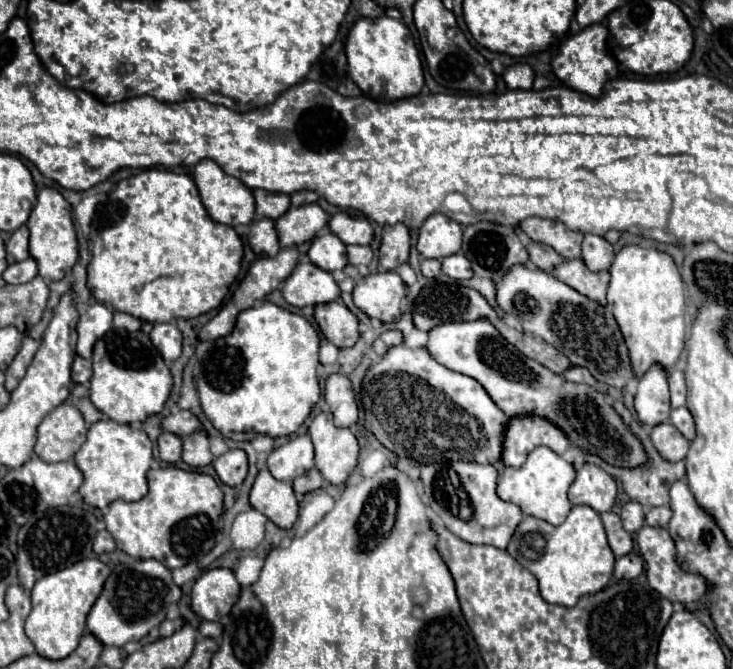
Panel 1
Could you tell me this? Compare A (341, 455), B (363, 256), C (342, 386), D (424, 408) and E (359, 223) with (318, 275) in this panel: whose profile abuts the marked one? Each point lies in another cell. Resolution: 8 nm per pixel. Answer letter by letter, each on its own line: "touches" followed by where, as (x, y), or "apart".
A: apart
B: apart
C: apart
D: apart
E: apart

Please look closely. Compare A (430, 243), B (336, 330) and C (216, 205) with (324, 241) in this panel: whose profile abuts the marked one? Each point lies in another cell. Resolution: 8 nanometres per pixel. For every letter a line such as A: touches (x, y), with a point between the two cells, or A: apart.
A: apart
B: apart
C: apart

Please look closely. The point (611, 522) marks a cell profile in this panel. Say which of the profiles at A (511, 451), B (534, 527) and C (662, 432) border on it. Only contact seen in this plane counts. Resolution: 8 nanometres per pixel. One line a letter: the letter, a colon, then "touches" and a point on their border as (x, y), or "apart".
A: apart
B: touches (606, 536)
C: apart

